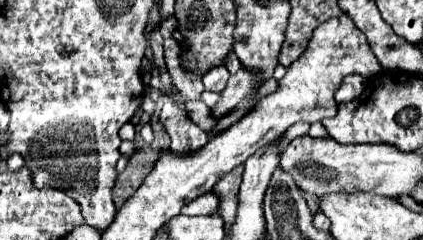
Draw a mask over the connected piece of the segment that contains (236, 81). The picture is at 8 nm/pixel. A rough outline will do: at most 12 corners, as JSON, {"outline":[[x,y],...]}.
{"outline":[[251,75],[229,77],[221,99],[209,109],[213,119],[227,115],[251,91]]}

